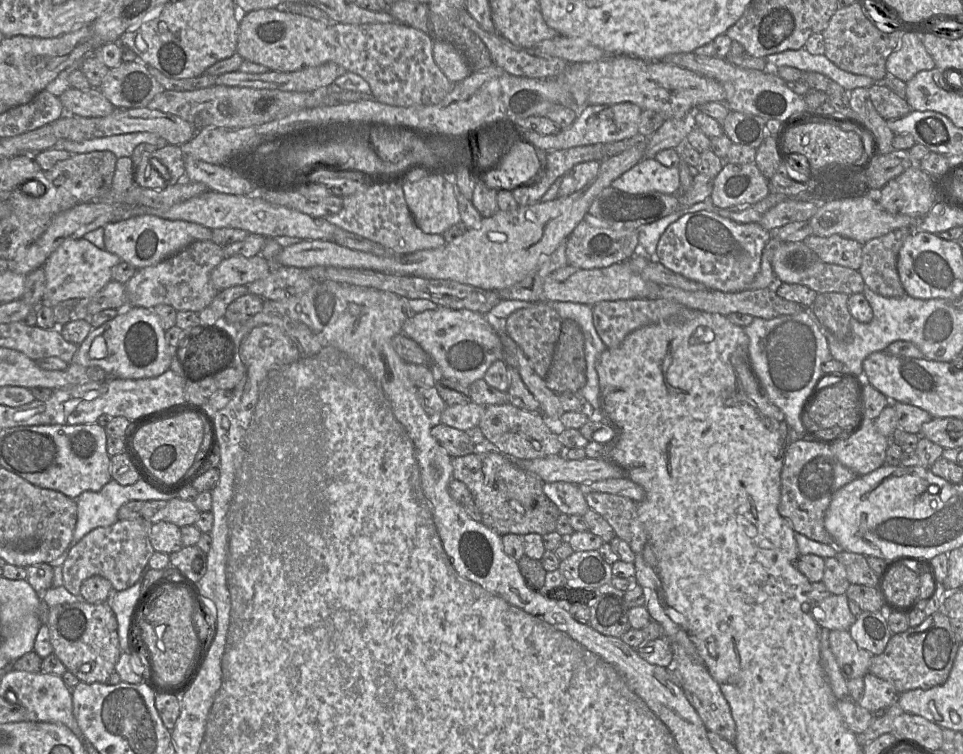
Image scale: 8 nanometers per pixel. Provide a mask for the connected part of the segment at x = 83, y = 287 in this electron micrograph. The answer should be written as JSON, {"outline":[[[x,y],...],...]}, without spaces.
{"outline":[[[84,238],[64,240],[43,265],[46,277],[42,304],[55,307],[66,300],[90,299],[112,281],[112,271],[120,258],[101,250]]]}

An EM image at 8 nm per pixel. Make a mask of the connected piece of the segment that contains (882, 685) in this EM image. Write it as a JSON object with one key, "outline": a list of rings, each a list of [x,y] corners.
{"outline":[[[867,672],[863,679],[864,691],[857,704],[870,713],[888,708],[900,694],[893,684],[870,672]]]}

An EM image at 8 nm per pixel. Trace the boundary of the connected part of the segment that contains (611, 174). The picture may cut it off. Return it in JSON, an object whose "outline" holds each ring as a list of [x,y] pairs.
{"outline":[[[646,140],[632,146],[624,152],[605,158],[601,161],[600,170],[596,178],[583,189],[557,199],[538,202],[528,206],[519,206],[514,212],[499,210],[493,216],[483,218],[479,228],[470,228],[462,236],[451,243],[437,249],[420,250],[406,255],[380,257],[370,253],[355,251],[341,246],[334,241],[301,240],[298,243],[282,248],[277,255],[277,263],[284,267],[308,269],[314,266],[335,266],[341,268],[355,268],[378,271],[403,276],[420,276],[431,279],[450,279],[463,284],[483,289],[498,291],[510,287],[531,273],[539,263],[551,255],[562,241],[565,241],[576,226],[584,220],[593,200],[612,182],[643,159]]]}

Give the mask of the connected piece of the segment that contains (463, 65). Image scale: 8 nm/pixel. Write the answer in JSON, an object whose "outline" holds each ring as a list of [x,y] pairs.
{"outline":[[[435,40],[433,57],[438,67],[452,83],[461,82],[472,74],[464,55],[449,42]]]}

